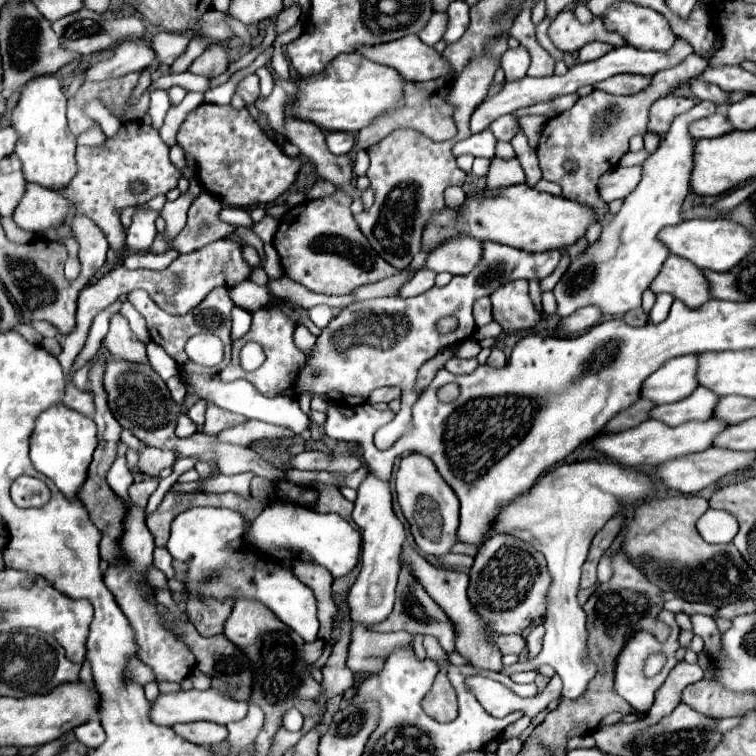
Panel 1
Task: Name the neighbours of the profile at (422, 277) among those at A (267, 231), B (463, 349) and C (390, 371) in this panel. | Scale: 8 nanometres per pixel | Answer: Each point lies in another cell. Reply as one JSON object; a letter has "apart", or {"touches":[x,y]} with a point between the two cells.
{"A":"apart","B":"apart","C":{"touches":[415,295]}}

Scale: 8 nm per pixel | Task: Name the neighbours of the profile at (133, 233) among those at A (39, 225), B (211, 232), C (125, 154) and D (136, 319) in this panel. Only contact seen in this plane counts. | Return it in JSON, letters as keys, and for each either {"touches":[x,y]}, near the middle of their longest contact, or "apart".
{"A":"apart","B":{"touches":[152,241]},"C":{"touches":[125,239]},"D":"apart"}

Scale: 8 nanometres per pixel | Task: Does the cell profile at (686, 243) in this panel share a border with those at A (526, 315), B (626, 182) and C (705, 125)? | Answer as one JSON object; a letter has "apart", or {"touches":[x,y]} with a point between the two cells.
{"A":"apart","B":"apart","C":"apart"}

